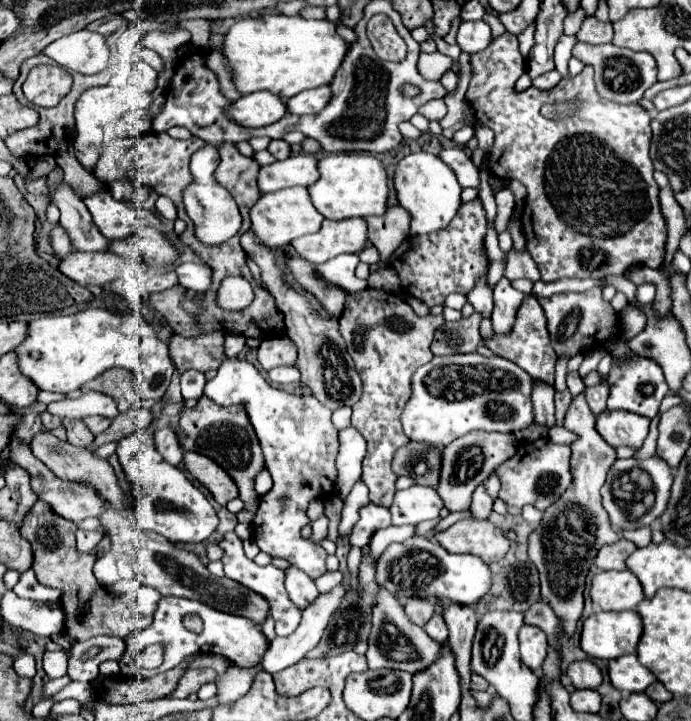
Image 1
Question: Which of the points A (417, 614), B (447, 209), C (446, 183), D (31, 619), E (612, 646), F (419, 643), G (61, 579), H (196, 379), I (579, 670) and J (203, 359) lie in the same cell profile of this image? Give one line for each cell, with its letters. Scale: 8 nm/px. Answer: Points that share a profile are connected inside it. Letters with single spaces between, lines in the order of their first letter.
A
B C
D
E
F
G
H
I
J

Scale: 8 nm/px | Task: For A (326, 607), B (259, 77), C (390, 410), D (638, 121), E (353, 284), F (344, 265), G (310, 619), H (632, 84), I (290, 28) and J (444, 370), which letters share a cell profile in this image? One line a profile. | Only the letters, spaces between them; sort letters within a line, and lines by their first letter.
A G
B I
C
D
E F
H
J

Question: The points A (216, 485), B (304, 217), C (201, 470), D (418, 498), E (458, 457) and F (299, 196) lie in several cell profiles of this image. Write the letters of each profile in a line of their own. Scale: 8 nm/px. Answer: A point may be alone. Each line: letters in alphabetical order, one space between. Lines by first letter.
A C
B F
D
E

